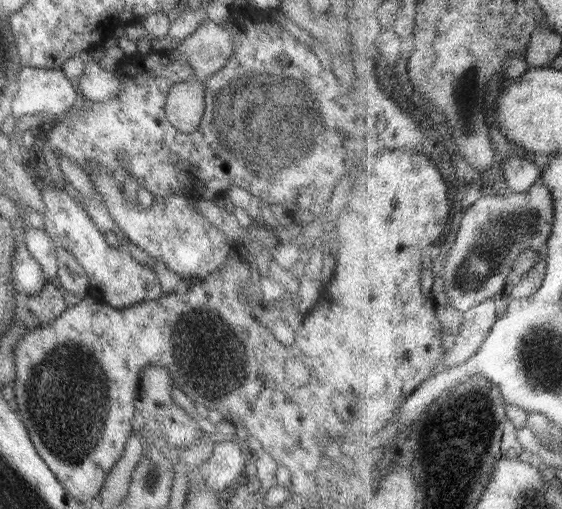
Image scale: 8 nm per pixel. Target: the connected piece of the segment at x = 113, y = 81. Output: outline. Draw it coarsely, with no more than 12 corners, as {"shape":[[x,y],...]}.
{"shape":[[83,63],[81,97],[104,103],[121,91],[114,72]]}

